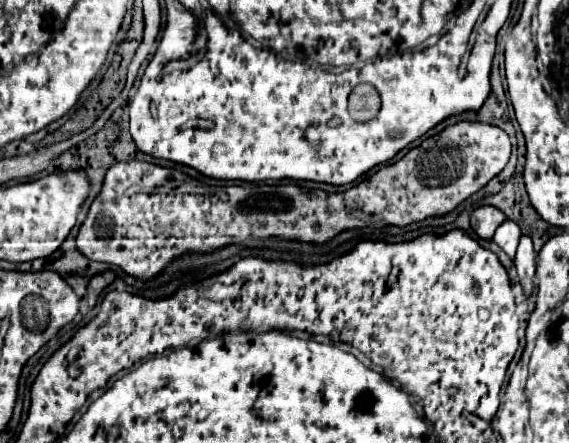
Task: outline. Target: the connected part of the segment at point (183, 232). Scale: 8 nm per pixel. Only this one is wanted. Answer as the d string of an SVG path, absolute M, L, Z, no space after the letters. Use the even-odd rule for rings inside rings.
M459 122L455 126L449 126L445 132L437 134L437 136L431 136L427 138L421 146L409 150L405 154L405 158L397 160L395 164L391 166L381 166L375 174L371 174L369 178L365 178L361 184L337 194L337 196L331 196L329 200L325 202L317 202L317 198L313 198L311 194L303 194L299 190L299 186L295 184L277 184L277 186L269 186L269 184L261 184L261 186L195 186L195 190L185 190L185 186L189 184L179 184L173 176L171 170L167 168L159 168L155 164L149 164L149 162L117 162L115 166L111 166L107 170L107 176L105 176L105 184L103 184L103 190L101 194L95 198L95 202L91 204L89 208L89 214L87 214L87 220L83 222L83 226L79 228L79 234L77 234L77 250L87 256L89 260L93 262L105 262L105 264L113 264L117 268L121 268L125 274L133 276L135 280L141 280L141 282L149 282L153 278L157 278L159 274L165 272L165 268L177 260L177 258L183 258L185 254L211 254L215 250L221 250L223 246L229 246L229 244L241 244L243 240L247 240L249 236L255 236L255 238L283 238L283 240L297 240L297 242L309 242L309 244L327 244L331 242L337 234L345 232L345 230L351 230L351 228L383 228L383 226L407 226L407 224L413 224L413 222L423 222L427 218L437 218L437 216L445 216L449 212L453 212L461 202L465 202L469 196L473 196L475 192L479 192L491 178L495 178L507 164L509 160L509 154L511 154L511 142L509 142L509 136L497 128L497 126L491 126L491 124L481 124L481 122ZM159 186L165 186L165 188L173 188L175 194L153 194L149 190L155 190Z

